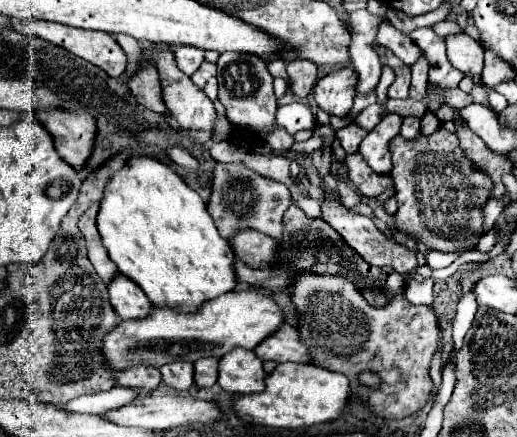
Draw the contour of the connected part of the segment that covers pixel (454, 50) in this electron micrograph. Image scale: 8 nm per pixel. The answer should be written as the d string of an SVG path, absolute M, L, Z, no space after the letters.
M449 34L445 36L447 46L447 58L451 66L465 74L481 74L483 70L483 46L475 42L469 34Z

